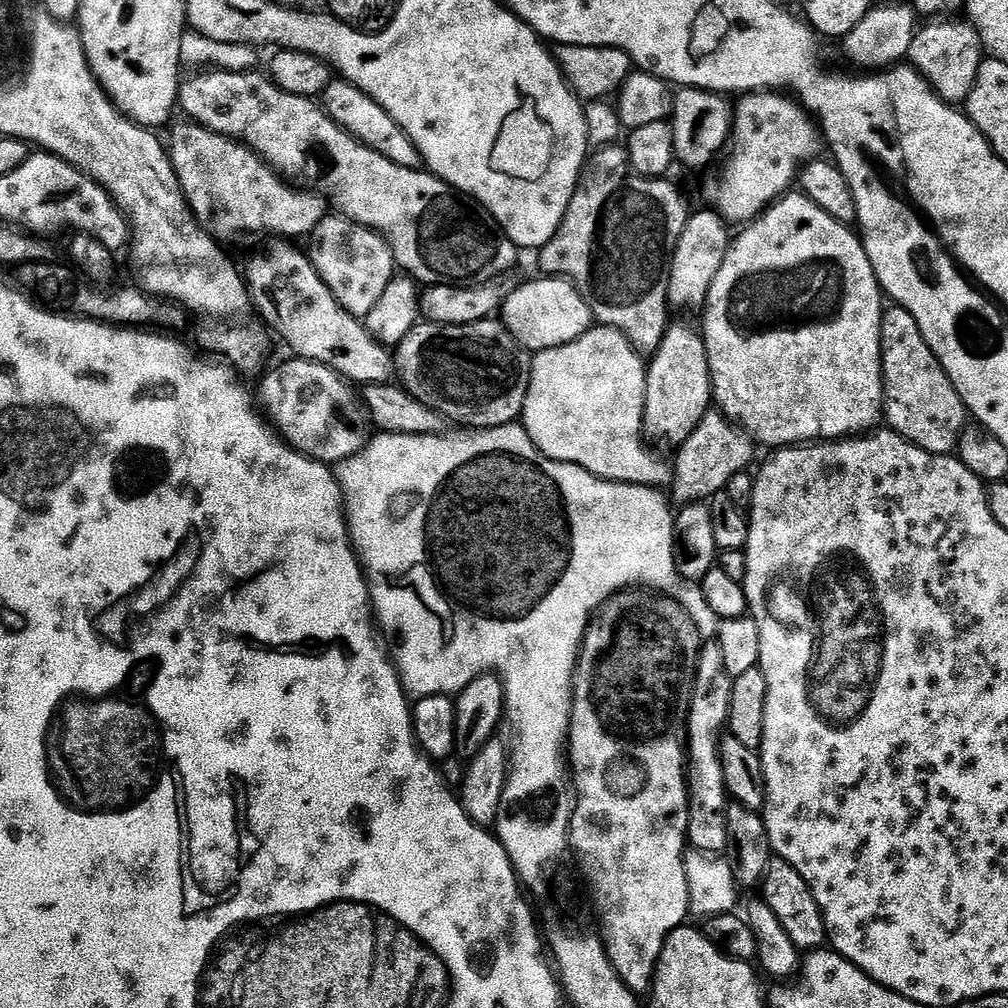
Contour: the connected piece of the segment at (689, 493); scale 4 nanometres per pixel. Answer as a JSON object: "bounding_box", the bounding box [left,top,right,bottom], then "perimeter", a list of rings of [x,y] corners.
{"bounding_box":[670,410,757,505],"perimeter":[[[710,410],[702,418],[700,425],[686,438],[684,444],[679,445],[680,452],[674,459],[674,471],[670,492],[680,499],[681,505],[693,502],[704,502],[727,489],[730,478],[734,474],[746,472],[750,462],[757,459],[757,445],[751,436],[739,424],[728,419],[719,410]]]}

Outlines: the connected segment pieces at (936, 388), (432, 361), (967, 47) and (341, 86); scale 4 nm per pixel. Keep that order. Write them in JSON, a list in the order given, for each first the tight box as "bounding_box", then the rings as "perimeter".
[{"bounding_box":[880,306,970,456],"perimeter":[[[892,306],[884,313],[882,326],[880,327],[880,361],[882,362],[882,374],[884,375],[884,406],[882,416],[885,421],[888,419],[887,427],[902,438],[906,438],[914,446],[918,446],[927,452],[933,452],[935,456],[946,456],[955,453],[959,449],[960,438],[966,429],[966,425],[969,423],[970,413],[965,408],[958,390],[954,390],[954,382],[950,382],[946,370],[942,370],[942,362],[938,362],[938,358],[934,354],[934,350],[930,350],[926,338],[922,338],[922,330],[918,330],[918,322],[914,322],[914,314],[910,314],[905,308]]]},{"bounding_box":[394,318,532,430],"perimeter":[[[496,318],[479,320],[478,322],[470,322],[462,326],[454,326],[453,324],[434,324],[431,322],[417,322],[410,330],[410,334],[406,334],[406,338],[402,338],[400,344],[394,348],[394,366],[398,375],[399,383],[404,391],[418,402],[422,402],[426,406],[430,406],[430,410],[434,410],[438,414],[442,414],[445,421],[456,424],[465,424],[465,429],[479,430],[482,428],[497,428],[503,424],[510,424],[521,419],[524,403],[526,402],[526,394],[530,390],[530,374],[532,373],[532,356],[526,349],[510,334],[510,330]]]},{"bounding_box":[906,18,986,106],"perimeter":[[[964,18],[947,20],[925,23],[928,25],[925,28],[923,25],[917,31],[914,42],[910,42],[906,60],[947,104],[960,106],[967,101],[970,90],[974,90],[980,63],[986,59],[986,53],[980,34],[971,22]]]},{"bounding_box":[322,79,424,172],"perimeter":[[[333,79],[332,85],[325,90],[322,97],[322,107],[337,126],[346,129],[370,150],[382,154],[382,158],[390,158],[390,162],[406,166],[406,170],[418,172],[424,168],[422,154],[414,146],[414,142],[410,142],[406,130],[402,130],[402,126],[398,126],[398,122],[394,122],[394,118],[390,118],[390,114],[386,114],[386,110],[378,106],[378,102],[374,102],[374,98],[362,94],[358,86],[349,84],[347,80]]]}]

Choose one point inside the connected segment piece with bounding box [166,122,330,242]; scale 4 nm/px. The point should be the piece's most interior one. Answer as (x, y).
(232, 191)

